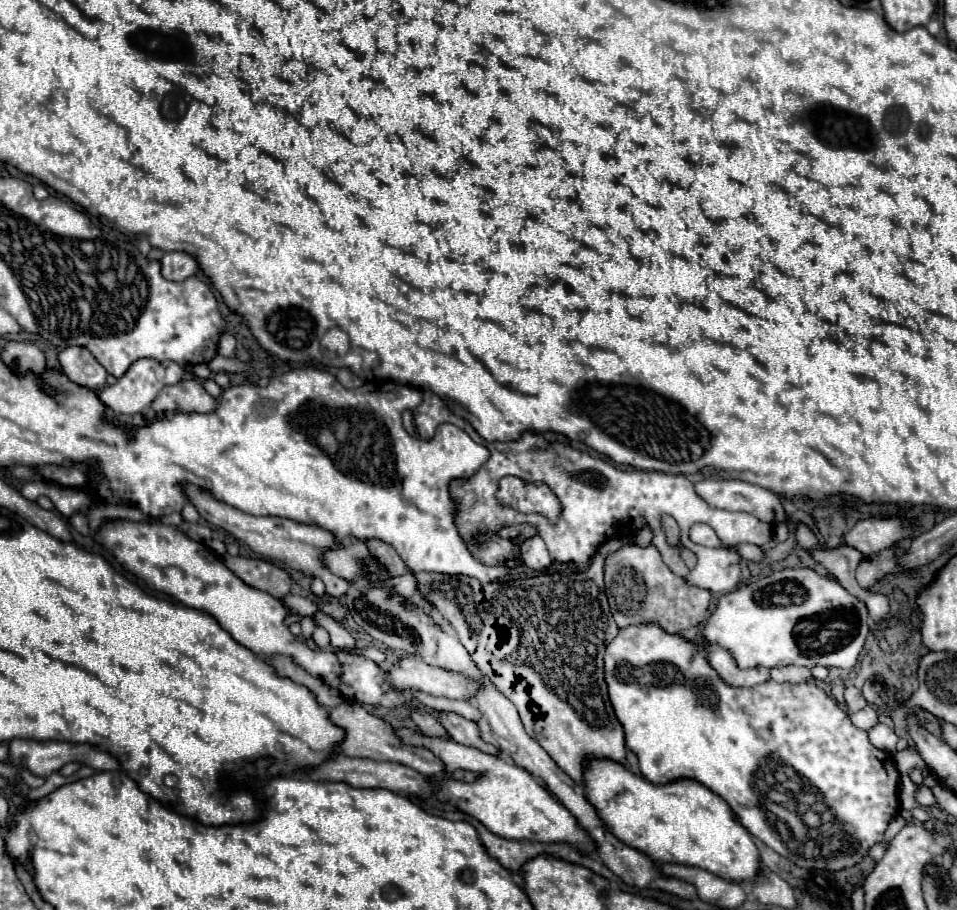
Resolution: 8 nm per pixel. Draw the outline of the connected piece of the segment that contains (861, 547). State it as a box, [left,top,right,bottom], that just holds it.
[843,519,911,555]

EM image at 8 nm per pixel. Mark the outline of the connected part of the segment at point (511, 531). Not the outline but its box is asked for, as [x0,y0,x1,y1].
[501,525,537,545]

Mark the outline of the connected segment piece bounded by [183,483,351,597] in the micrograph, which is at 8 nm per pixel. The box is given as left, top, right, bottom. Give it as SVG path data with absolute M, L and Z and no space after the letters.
M191 483L183 485L183 493L185 493L187 501L191 505L195 505L197 511L201 513L201 517L207 519L211 525L221 527L221 529L229 531L231 535L235 535L237 539L245 541L261 557L267 557L267 559L273 559L273 561L277 559L279 563L285 563L285 565L293 567L295 571L301 571L301 573L311 575L311 577L319 577L325 583L327 593L331 597L341 597L351 587L351 581L333 575L323 563L323 553L325 551L343 547L343 543L337 541L337 537L331 531L327 531L319 525L313 525L313 523L309 523L309 525L307 523L297 523L297 521L291 521L291 519L285 519L285 517L255 517L255 515L243 513L243 511L215 499L209 491L205 491L197 485L191 485Z

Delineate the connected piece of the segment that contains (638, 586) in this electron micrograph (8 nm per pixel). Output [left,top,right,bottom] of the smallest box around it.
[605,547,711,633]

